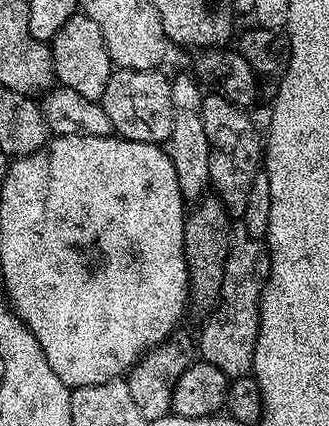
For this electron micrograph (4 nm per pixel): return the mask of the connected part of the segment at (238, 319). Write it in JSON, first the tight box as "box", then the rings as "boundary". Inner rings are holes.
{"box":[199,227,270,378],"boundary":[[[237,227],[228,245],[228,257],[226,266],[222,270],[222,290],[220,301],[212,309],[210,315],[203,321],[204,329],[200,332],[200,353],[199,359],[204,360],[210,366],[218,366],[222,374],[230,378],[246,376],[251,373],[254,362],[254,342],[258,338],[258,326],[260,325],[260,292],[268,280],[270,274],[270,258],[263,239],[256,239],[247,234],[243,227]]]}

